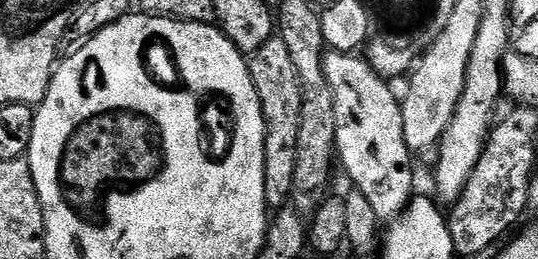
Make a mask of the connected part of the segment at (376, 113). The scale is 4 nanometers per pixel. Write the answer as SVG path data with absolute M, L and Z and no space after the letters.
M327 51L322 58L324 74L328 86L332 90L332 98L336 102L336 160L344 171L350 175L353 187L376 210L379 221L393 222L405 212L414 189L414 168L410 165L412 153L408 142L404 142L404 118L399 97L383 77L377 76L370 61L358 54L349 52Z

